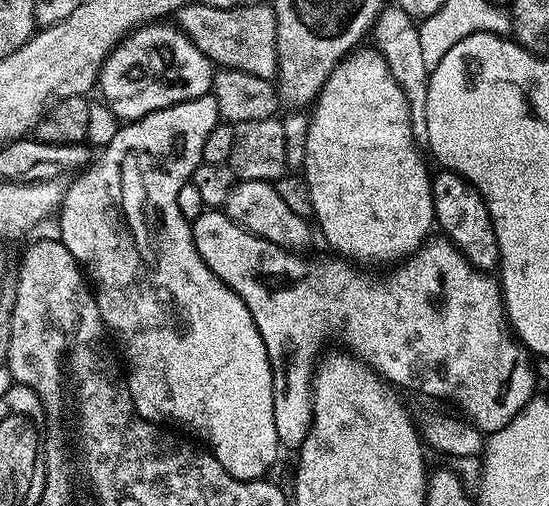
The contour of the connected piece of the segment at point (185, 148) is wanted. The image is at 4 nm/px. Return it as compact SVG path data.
M212 94L200 96L197 100L188 100L172 104L166 108L155 110L147 114L142 120L131 120L120 125L118 133L115 134L109 145L100 149L92 166L86 167L77 177L74 184L70 183L65 190L65 197L61 200L59 209L60 242L71 250L71 254L81 265L86 277L91 281L97 297L99 314L106 329L113 332L121 339L121 352L124 367L127 369L127 383L129 393L133 399L133 409L145 420L152 424L162 426L173 426L169 424L185 424L189 432L198 436L196 439L202 445L208 446L218 462L229 471L232 476L240 480L259 480L266 475L265 472L277 460L279 445L275 434L275 406L273 405L273 380L265 380L265 364L267 358L267 346L253 348L253 332L257 327L251 318L251 310L241 303L239 294L231 290L221 279L215 275L199 258L199 252L195 250L193 241L193 229L190 221L179 214L179 190L190 183L194 170L203 162L203 142L207 142L207 134L215 130L219 123L216 108L216 98Z

